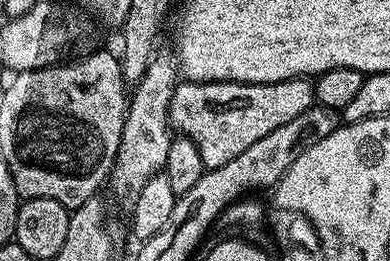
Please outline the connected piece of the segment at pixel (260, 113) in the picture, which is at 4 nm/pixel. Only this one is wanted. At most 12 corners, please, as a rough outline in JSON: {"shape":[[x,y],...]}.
{"shape":[[309,78],[179,82],[170,126],[219,167],[315,106]]}

